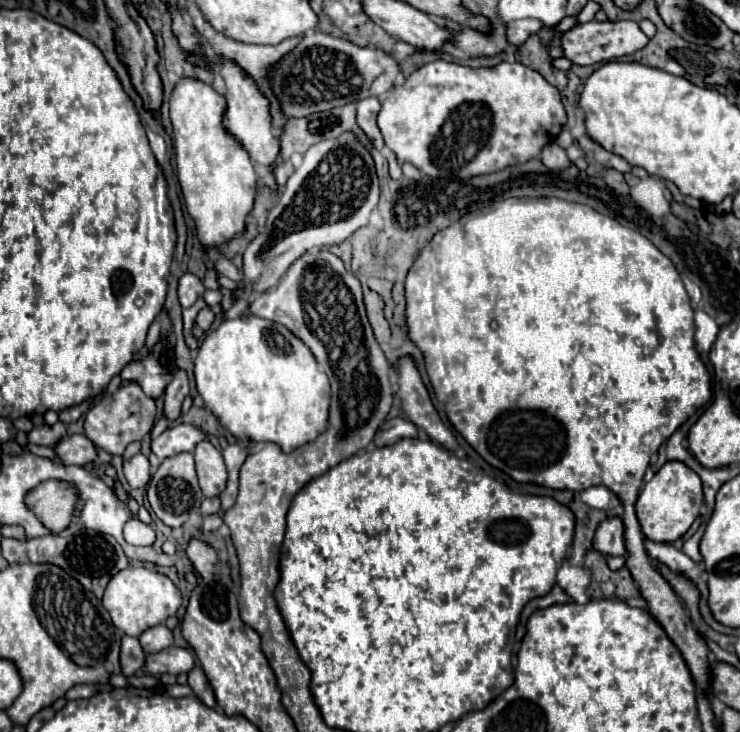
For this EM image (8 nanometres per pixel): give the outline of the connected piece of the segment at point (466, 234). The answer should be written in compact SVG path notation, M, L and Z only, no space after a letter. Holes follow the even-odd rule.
M554 197L507 198L506 200L496 200L496 202L488 204L488 206L482 208L482 210L468 212L468 214L464 214L458 222L454 222L454 226L448 226L446 230L440 230L440 232L428 242L428 246L420 252L420 256L414 260L412 268L408 270L404 296L406 296L408 338L420 348L420 352L422 352L422 356L424 356L426 374L428 374L428 380L430 380L434 392L436 392L436 400L440 400L440 402L444 404L444 412L446 412L448 420L452 422L452 426L460 432L460 436L462 436L462 438L464 438L464 440L466 440L466 442L468 442L468 444L490 464L490 466L494 466L494 468L506 472L506 474L508 474L512 480L516 480L516 482L532 482L532 484L546 486L546 488L552 488L552 490L572 490L572 492L582 492L582 490L586 490L586 488L590 488L590 486L602 484L602 486L610 488L610 490L620 498L620 502L622 502L622 506L624 506L624 542L626 542L626 552L628 552L628 554L626 554L626 566L628 566L632 578L636 580L636 584L638 584L638 588L640 588L640 594L642 594L644 600L648 602L648 610L650 610L652 618L666 630L668 638L670 638L670 640L676 644L676 648L682 652L682 656L684 656L684 660L686 660L686 664L688 664L688 668L690 668L690 672L692 672L692 676L694 676L698 688L700 688L700 690L708 690L708 684L710 684L708 646L706 646L704 638L702 638L702 636L696 632L696 628L692 626L692 620L690 620L690 616L688 616L686 610L684 610L684 602L676 596L676 592L672 590L672 586L660 576L660 572L654 568L652 560L648 558L646 548L644 548L644 536L642 536L642 532L640 532L640 524L638 524L638 518L636 518L636 512L634 512L634 504L636 504L636 498L638 498L638 492L640 492L642 478L644 478L644 472L646 472L646 468L648 468L650 456L660 448L662 442L666 442L666 440L674 434L674 430L676 430L680 424L684 424L696 410L700 410L700 408L710 400L710 396L713 396L713 392L710 392L711 379L710 376L708 376L708 370L706 370L706 366L702 364L702 360L700 360L700 356L698 356L698 352L696 352L696 348L694 348L694 310L692 310L692 306L690 306L690 298L688 298L688 294L686 294L686 290L684 290L684 284L682 284L682 280L680 280L680 274L676 272L676 268L674 268L674 264L670 262L670 258L666 258L646 236L642 236L642 234L638 234L638 232L634 232L634 230L630 230L630 228L618 224L616 220L612 220L612 218L608 218L608 216L602 216L600 212L592 210L590 206L574 204L574 202L566 202L566 200L558 200L558 198ZM492 322L496 322L496 328L490 326Z

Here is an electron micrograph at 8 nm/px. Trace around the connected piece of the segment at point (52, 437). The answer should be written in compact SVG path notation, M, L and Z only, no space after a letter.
M56 422L54 426L40 426L40 428L34 428L32 432L28 432L28 440L32 444L38 444L38 446L54 446L58 444L62 438L66 438L66 426L62 422Z

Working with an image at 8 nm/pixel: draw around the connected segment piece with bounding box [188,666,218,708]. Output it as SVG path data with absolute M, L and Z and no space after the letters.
M196 666L196 668L188 674L188 686L192 688L194 696L196 696L202 704L206 704L208 708L216 708L216 706L218 706L218 704L216 704L214 690L212 690L212 686L210 686L210 682L208 682L208 678L206 678L206 674L204 674L204 670L202 670L200 666Z

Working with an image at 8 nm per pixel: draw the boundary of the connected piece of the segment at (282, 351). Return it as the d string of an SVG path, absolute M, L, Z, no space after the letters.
M258 316L224 320L216 330L206 334L200 344L194 366L198 394L206 408L218 418L218 422L236 438L244 442L274 442L282 450L290 452L306 442L314 442L322 430L326 430L330 412L330 382L318 368L310 348L296 338L286 326L270 322Z

